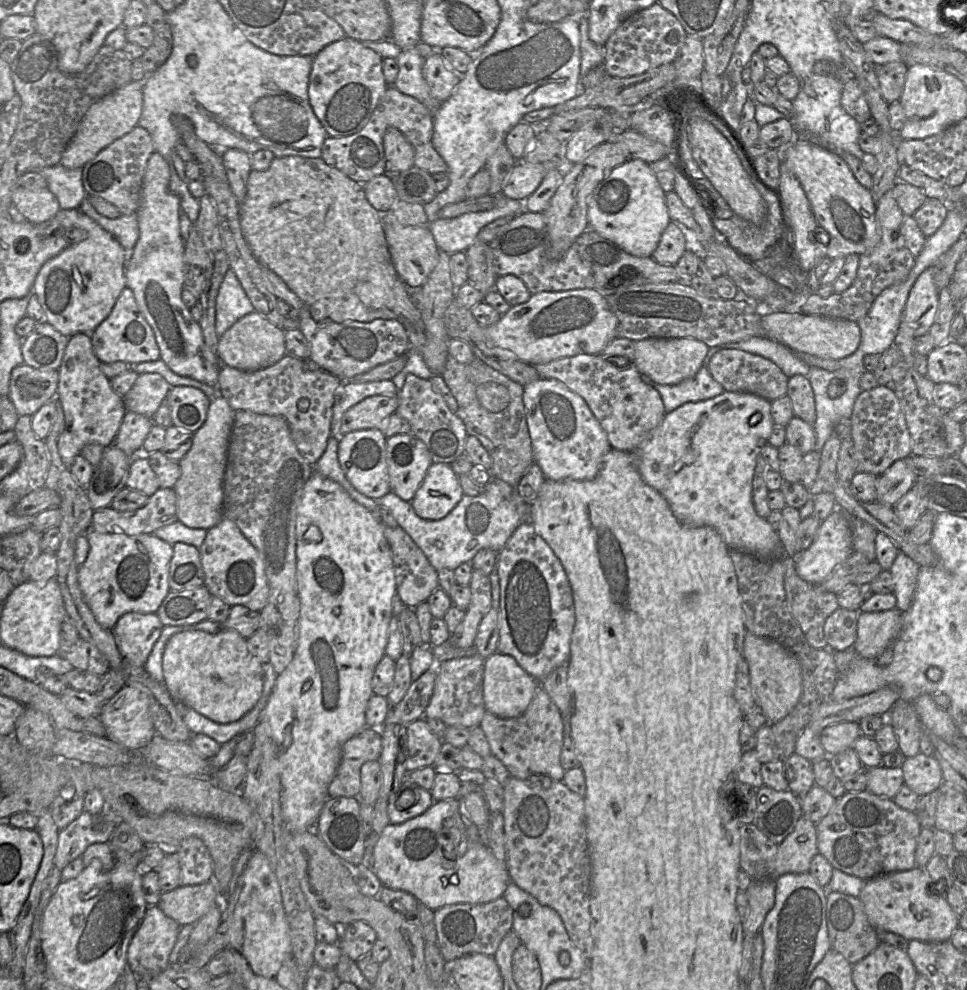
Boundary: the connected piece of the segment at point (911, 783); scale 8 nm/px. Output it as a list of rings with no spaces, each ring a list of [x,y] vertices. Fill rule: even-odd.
[[[919,752],[904,760],[902,770],[904,784],[920,797],[939,789],[943,784],[942,769],[935,756]]]

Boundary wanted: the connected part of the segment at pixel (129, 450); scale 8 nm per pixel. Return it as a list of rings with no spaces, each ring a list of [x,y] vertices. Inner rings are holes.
[[[127,410],[114,444],[128,456],[134,457],[142,452],[143,441],[152,426],[151,417]]]

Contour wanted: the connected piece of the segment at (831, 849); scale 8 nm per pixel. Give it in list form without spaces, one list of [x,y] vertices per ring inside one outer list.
[[[869,791],[846,792],[837,799],[833,809],[817,824],[817,847],[834,867],[863,880],[882,874],[906,871],[916,867],[916,848],[922,829],[915,812],[896,804],[894,799],[880,797]]]

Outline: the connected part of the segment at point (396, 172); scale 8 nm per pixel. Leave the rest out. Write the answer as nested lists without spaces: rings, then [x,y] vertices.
[[[390,127],[383,135],[385,174],[397,179],[414,166],[414,147],[398,129]]]

